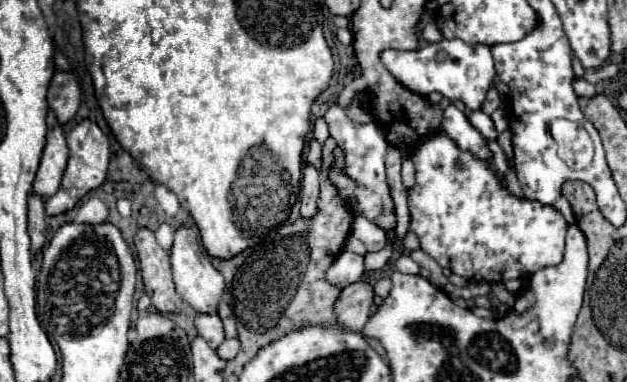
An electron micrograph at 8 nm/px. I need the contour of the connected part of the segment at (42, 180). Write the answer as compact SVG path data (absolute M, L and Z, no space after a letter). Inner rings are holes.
M52 110L48 112L46 124L48 124L46 148L44 148L32 190L44 198L50 198L60 186L62 172L64 172L66 160L68 160L68 148L66 148L62 124L58 122L58 118L54 116Z

